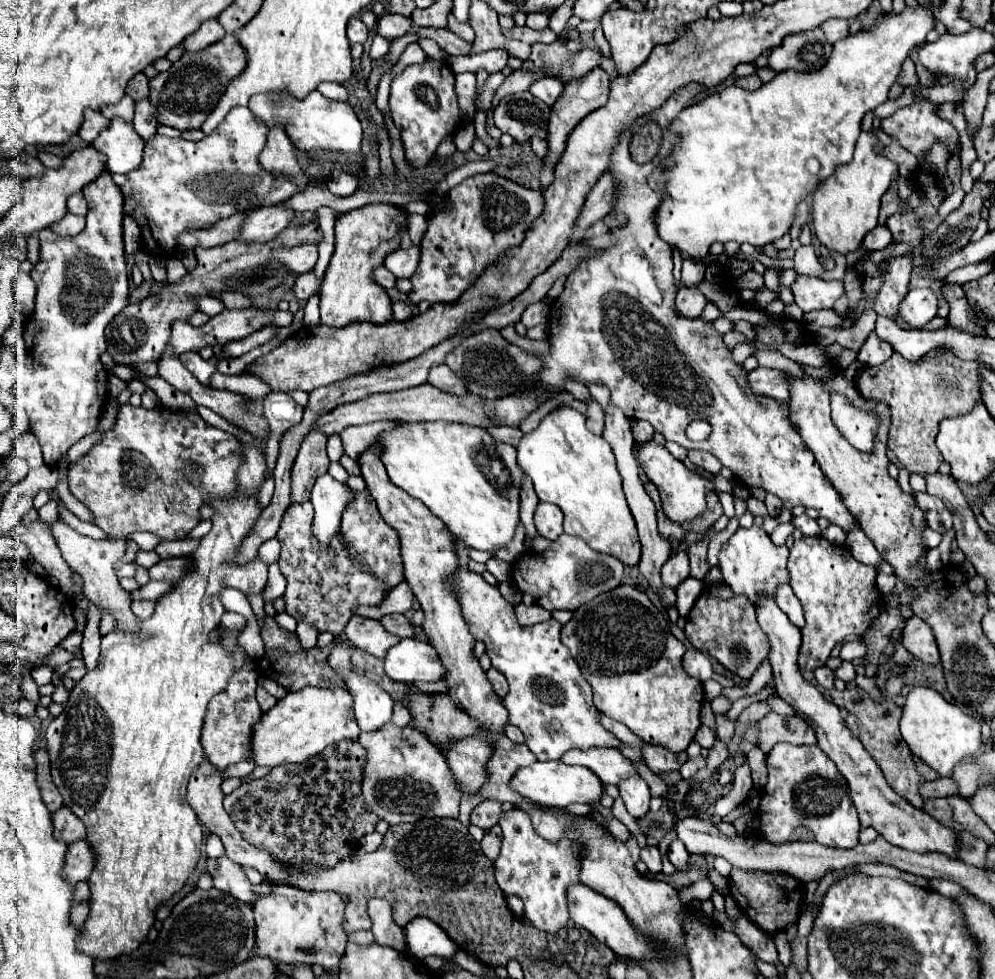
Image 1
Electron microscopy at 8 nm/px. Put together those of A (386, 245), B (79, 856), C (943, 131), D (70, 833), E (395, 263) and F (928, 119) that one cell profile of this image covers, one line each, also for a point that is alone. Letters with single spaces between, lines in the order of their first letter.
A
B
C F
D
E

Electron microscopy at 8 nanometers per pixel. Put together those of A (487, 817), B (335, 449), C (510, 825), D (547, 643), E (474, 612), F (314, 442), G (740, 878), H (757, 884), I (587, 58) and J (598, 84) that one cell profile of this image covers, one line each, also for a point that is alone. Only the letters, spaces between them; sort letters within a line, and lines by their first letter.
A
B
C
D E
F
G H
I
J

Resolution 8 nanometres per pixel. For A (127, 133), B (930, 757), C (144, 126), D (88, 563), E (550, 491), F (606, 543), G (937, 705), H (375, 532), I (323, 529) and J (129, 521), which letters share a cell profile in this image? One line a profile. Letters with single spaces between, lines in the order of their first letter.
A
B G
C
D
E F
H
I
J

